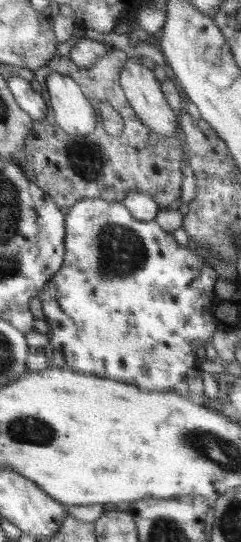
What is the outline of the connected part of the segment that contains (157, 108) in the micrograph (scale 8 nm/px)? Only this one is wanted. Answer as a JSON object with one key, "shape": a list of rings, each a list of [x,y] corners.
{"shape":[[[131,58],[123,65],[120,75],[120,86],[138,121],[142,125],[145,125],[153,133],[157,133],[161,139],[163,137],[173,137],[175,133],[179,133],[179,117],[173,112],[171,106],[169,106],[169,102],[167,102],[167,98],[165,98],[165,94],[163,94],[163,90],[161,89],[161,84],[155,78],[153,70],[149,70],[149,68],[139,63],[137,59]]]}

